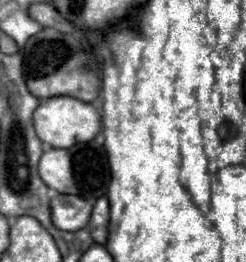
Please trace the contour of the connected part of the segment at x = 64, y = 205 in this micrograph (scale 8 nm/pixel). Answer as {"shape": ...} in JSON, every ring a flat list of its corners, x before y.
{"shape":[[57,196,51,200,51,212,53,212,53,224,59,230,77,232,87,228,93,204,83,196]]}

